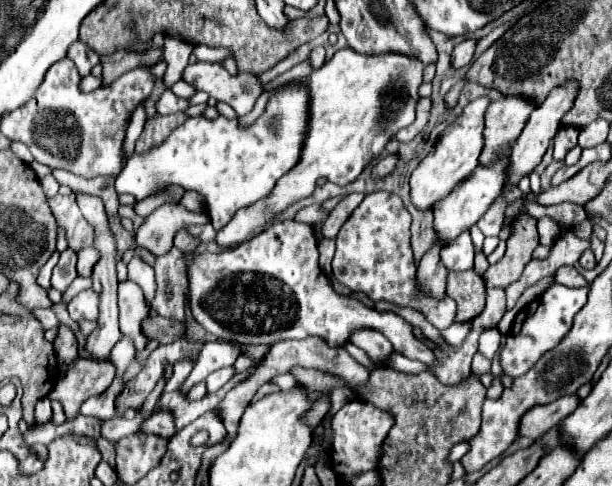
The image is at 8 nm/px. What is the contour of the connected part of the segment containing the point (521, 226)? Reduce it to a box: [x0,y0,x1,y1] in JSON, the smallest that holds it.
[483,216,539,288]

